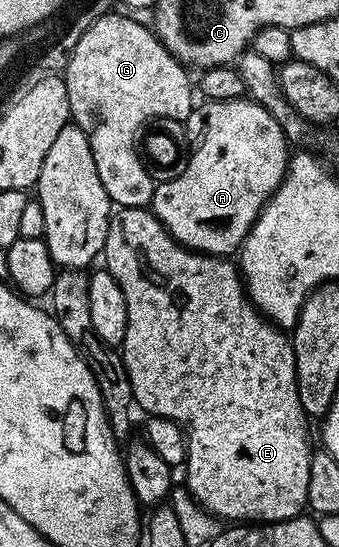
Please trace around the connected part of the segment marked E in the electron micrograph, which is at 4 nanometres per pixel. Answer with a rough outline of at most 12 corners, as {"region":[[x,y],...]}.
{"region":[[116,209],[135,406],[187,439],[191,497],[307,505],[291,339],[227,256]]}

